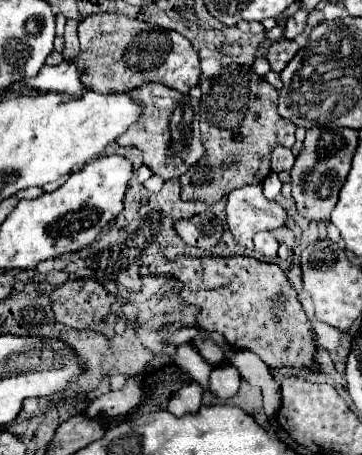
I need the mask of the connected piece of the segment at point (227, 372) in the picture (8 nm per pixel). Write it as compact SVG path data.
M221 365L221 367L213 367L211 371L211 379L209 379L209 387L213 393L223 393L223 391L231 391L231 395L237 393L239 389L239 371L233 365Z

